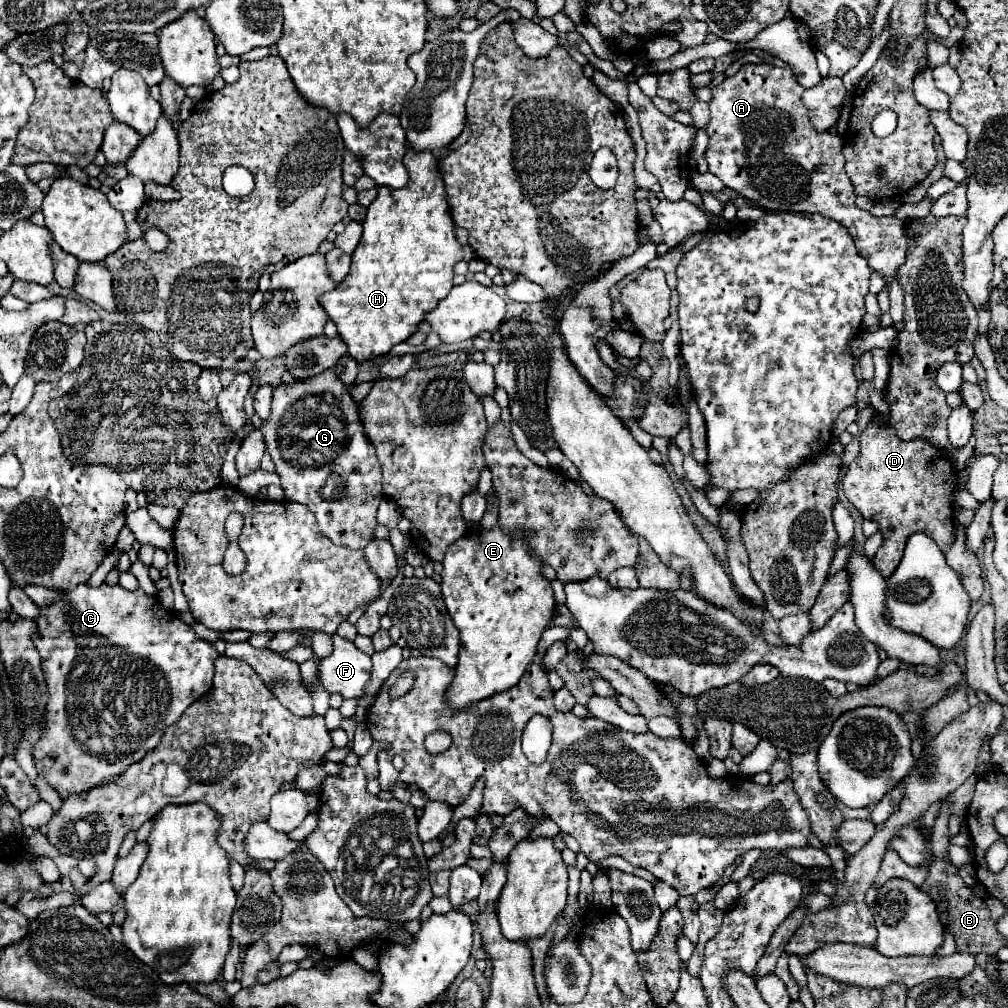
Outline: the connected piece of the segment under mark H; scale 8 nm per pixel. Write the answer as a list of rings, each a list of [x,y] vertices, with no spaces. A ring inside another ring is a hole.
[[[408,151],[404,155],[404,167],[410,177],[408,185],[402,189],[378,187],[378,199],[368,207],[368,215],[362,223],[362,239],[352,253],[350,275],[334,291],[324,293],[318,299],[328,317],[336,323],[338,337],[348,345],[348,353],[356,363],[376,359],[378,355],[388,355],[394,345],[416,333],[418,325],[424,321],[424,315],[452,289],[454,265],[464,259],[462,245],[454,235],[454,221],[450,217],[438,161],[430,151]]]

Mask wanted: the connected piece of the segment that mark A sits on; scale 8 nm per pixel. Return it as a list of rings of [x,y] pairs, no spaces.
[[[746,63],[734,77],[724,79],[718,87],[712,87],[710,101],[710,121],[706,127],[708,133],[708,149],[706,159],[710,165],[710,173],[714,173],[728,189],[734,189],[742,197],[750,199],[758,207],[766,211],[788,211],[798,215],[820,213],[828,219],[836,219],[854,239],[856,251],[860,257],[868,261],[868,267],[880,273],[886,281],[890,293],[890,317],[894,323],[902,321],[904,315],[904,289],[896,279],[896,273],[906,257],[906,231],[904,223],[898,217],[874,217],[868,211],[856,207],[856,193],[846,175],[846,161],[842,155],[844,141],[836,135],[818,133],[810,119],[808,109],[800,101],[804,87],[794,79],[792,71],[786,67],[768,67]]]

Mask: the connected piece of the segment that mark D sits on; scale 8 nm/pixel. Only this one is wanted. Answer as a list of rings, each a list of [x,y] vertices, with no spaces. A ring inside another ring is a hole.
[[[874,413],[866,431],[862,433],[860,449],[860,455],[846,469],[842,489],[864,519],[872,519],[880,525],[884,543],[874,555],[876,569],[888,579],[902,559],[908,537],[918,531],[932,537],[940,551],[946,553],[954,543],[950,497],[956,491],[956,477],[952,473],[950,457],[924,439],[900,441],[892,427],[884,427],[878,421],[878,413]],[[938,463],[948,463],[948,469],[944,469],[940,475],[936,471]]]

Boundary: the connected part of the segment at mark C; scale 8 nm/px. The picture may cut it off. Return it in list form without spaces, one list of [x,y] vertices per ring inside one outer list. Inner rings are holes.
[[[82,583],[80,587],[76,587],[72,591],[64,591],[60,601],[54,601],[50,605],[40,607],[40,615],[36,617],[36,625],[38,625],[38,631],[32,635],[32,641],[40,653],[40,659],[42,659],[42,671],[44,671],[46,683],[48,683],[50,699],[48,699],[46,713],[44,713],[44,733],[32,749],[32,757],[34,757],[34,767],[38,771],[42,771],[42,777],[46,779],[46,783],[50,787],[54,787],[62,799],[66,799],[66,795],[90,791],[92,787],[98,787],[100,783],[124,773],[132,763],[144,759],[144,755],[148,755],[148,751],[158,747],[160,737],[164,733],[164,727],[170,727],[172,723],[176,723],[182,717],[182,713],[212,687],[214,661],[218,657],[218,651],[214,649],[214,645],[200,639],[192,627],[182,623],[174,613],[164,610],[156,597],[150,597],[140,589],[138,591],[126,591],[120,585],[110,587],[110,585],[102,583],[100,587],[90,587],[90,585]]]

